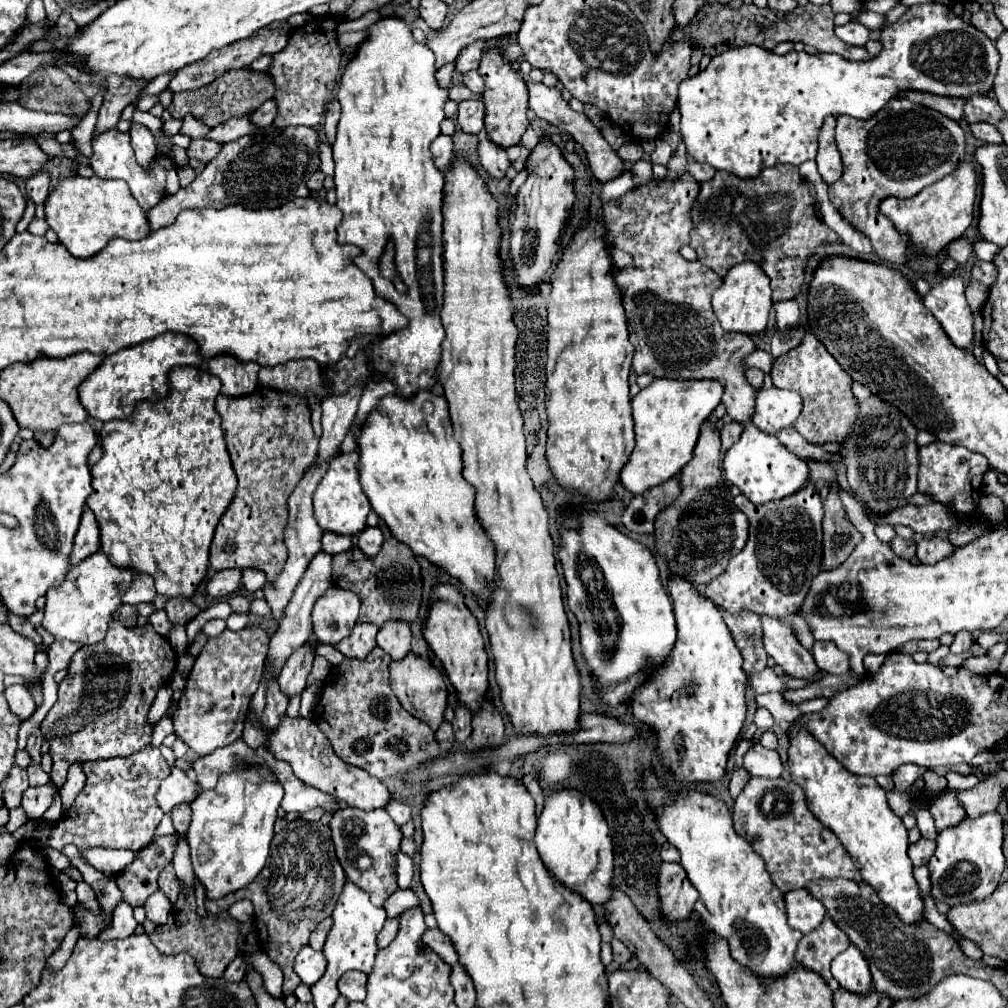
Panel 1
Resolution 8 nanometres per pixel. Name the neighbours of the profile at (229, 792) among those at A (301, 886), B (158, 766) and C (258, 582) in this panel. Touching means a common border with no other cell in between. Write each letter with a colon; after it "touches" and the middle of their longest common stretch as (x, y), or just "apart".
A: touches (252, 880)
B: apart
C: apart

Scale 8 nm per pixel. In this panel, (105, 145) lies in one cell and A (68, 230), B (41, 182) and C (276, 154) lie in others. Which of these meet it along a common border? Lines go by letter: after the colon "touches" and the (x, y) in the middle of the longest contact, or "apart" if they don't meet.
A: touches (127, 186)
B: apart
C: touches (156, 204)

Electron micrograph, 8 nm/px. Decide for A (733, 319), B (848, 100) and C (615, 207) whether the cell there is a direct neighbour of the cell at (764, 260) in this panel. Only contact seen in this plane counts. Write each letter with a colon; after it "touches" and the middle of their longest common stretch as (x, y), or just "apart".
A: touches (763, 272)
B: touches (759, 173)
C: touches (690, 213)

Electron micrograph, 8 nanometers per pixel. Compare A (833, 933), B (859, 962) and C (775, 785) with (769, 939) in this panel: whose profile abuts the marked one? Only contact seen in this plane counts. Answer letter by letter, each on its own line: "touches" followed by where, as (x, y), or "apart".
A: touches (796, 949)
B: apart
C: touches (755, 852)

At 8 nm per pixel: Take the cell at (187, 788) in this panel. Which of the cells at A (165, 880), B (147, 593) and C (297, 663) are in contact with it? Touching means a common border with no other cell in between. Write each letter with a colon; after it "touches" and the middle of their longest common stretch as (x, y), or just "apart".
A: apart
B: apart
C: apart

